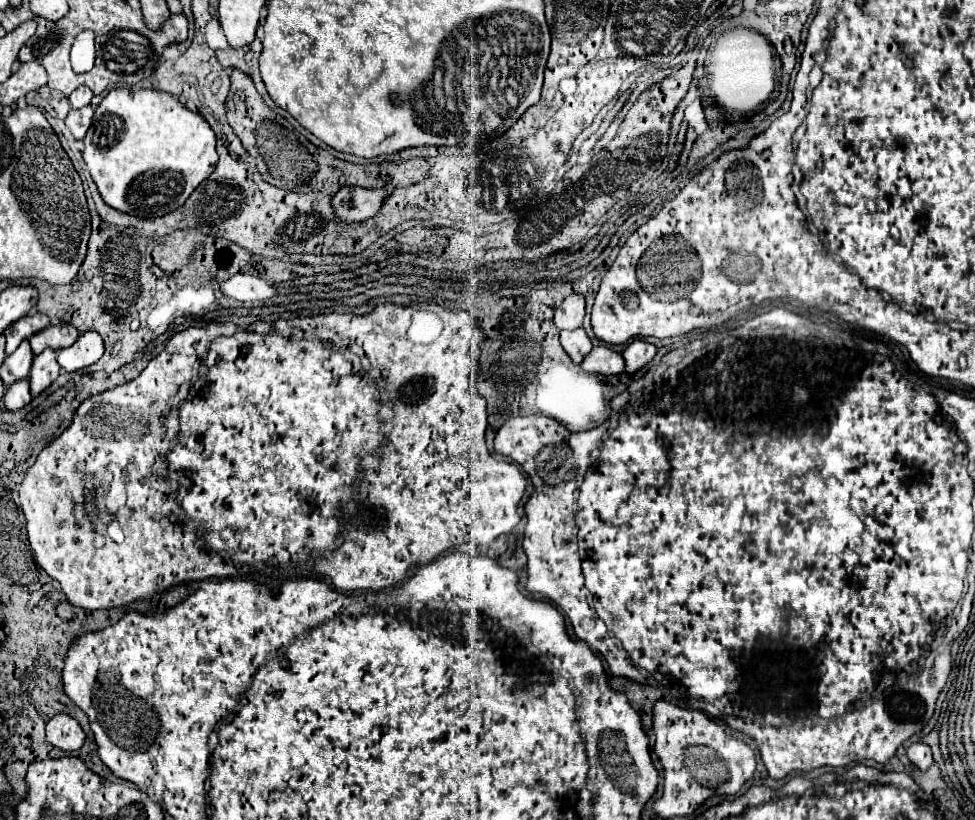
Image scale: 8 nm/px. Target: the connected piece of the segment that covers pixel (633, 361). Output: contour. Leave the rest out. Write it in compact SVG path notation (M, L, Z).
M633 339L625 351L623 351L623 357L625 357L625 363L627 363L627 373L635 373L639 371L643 365L647 365L657 353L657 347L647 343L645 339Z

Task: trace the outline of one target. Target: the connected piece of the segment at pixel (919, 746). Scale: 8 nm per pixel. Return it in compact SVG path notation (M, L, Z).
M913 743L913 745L907 749L907 755L909 755L909 759L911 759L919 769L927 769L927 767L933 763L931 749L929 749L929 745L925 745L925 743Z

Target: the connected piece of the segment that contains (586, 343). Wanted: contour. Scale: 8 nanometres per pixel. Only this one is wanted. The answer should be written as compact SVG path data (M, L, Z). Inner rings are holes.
M583 327L571 329L571 331L561 331L561 347L567 351L567 355L579 365L583 357L591 351L591 339L587 337Z

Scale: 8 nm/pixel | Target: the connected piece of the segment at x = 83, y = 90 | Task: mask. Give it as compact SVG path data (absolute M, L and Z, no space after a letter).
M81 85L81 87L77 87L77 89L69 95L69 101L71 101L73 109L81 109L81 107L85 107L85 105L91 103L91 97L93 97L93 91L91 91L87 85Z

